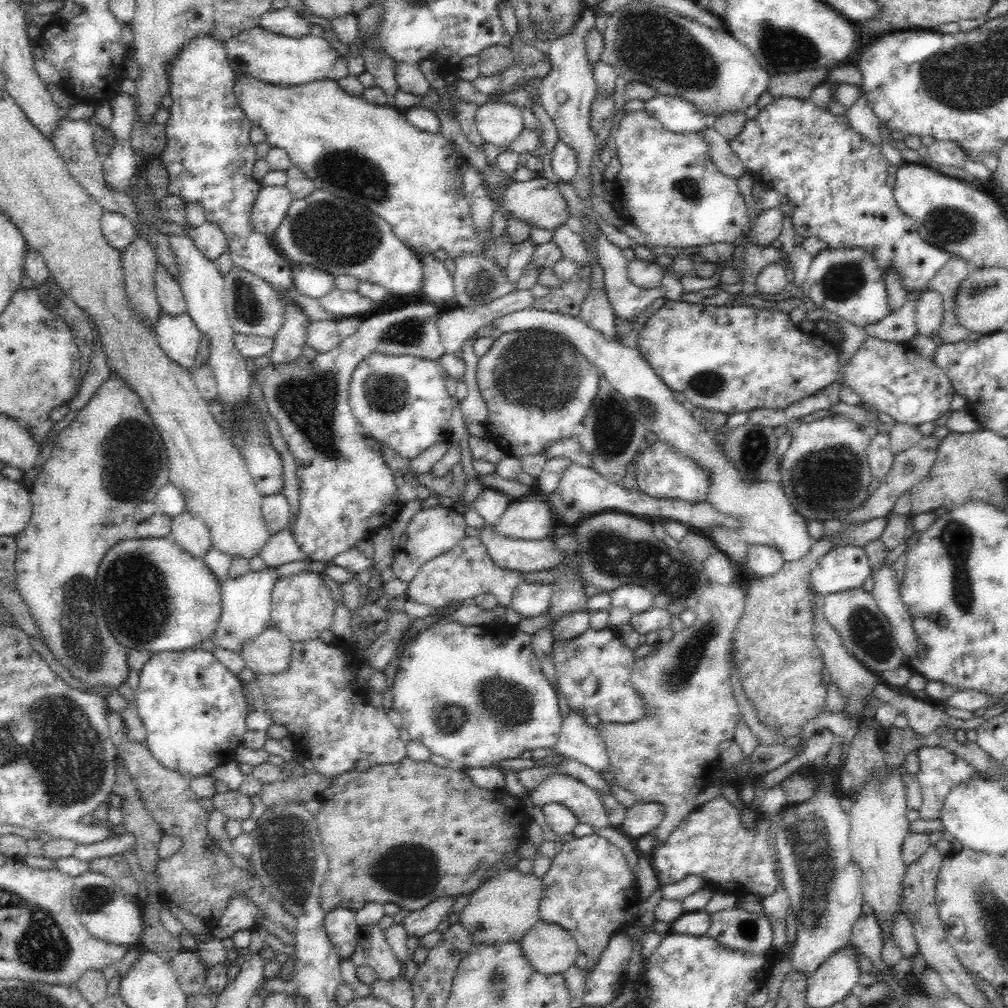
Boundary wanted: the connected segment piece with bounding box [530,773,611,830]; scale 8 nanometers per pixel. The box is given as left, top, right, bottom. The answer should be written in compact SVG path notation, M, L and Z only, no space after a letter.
M550 773L542 782L538 783L538 786L531 790L530 799L537 807L542 807L550 802L566 806L577 817L578 823L592 825L595 830L602 830L611 826L605 807L596 794L596 790L568 774Z

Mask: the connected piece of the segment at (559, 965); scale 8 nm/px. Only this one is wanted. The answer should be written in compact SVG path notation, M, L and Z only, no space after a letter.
M540 919L521 938L524 958L540 974L560 974L579 955L573 936L562 926Z

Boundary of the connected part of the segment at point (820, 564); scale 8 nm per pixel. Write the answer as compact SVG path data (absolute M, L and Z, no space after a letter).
M838 545L829 550L816 563L810 573L812 588L818 596L826 596L840 591L862 587L862 583L871 576L869 558L863 546Z

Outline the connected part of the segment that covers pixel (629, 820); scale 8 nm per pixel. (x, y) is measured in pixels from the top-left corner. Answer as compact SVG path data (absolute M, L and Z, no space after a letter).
M658 802L635 803L626 810L624 822L617 827L627 838L650 834L664 820L664 807Z

